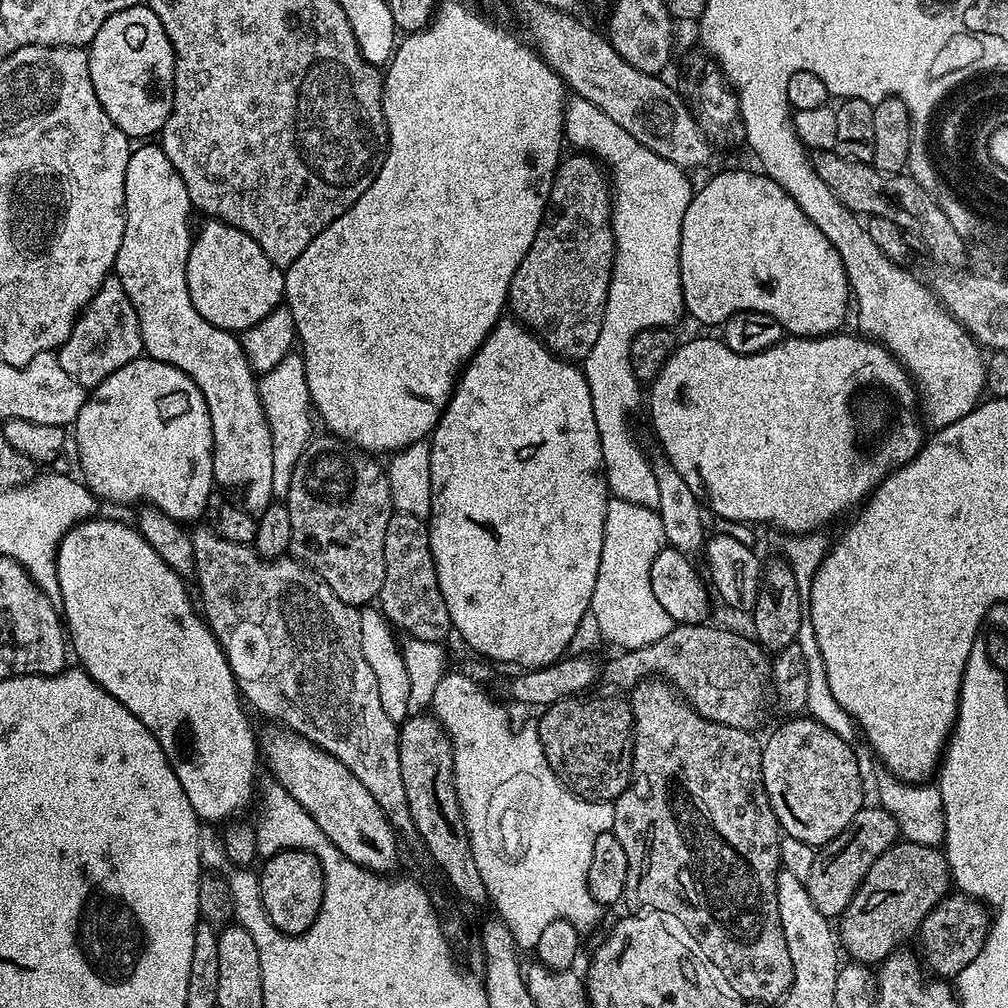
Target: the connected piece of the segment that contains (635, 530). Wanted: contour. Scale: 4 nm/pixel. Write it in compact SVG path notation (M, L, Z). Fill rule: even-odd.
M609 499L602 538L602 562L598 562L598 582L594 582L590 616L596 619L597 630L616 650L650 646L650 642L666 638L674 626L670 614L662 610L658 598L654 598L654 590L650 590L650 566L654 566L654 558L658 558L664 547L664 527L656 509Z

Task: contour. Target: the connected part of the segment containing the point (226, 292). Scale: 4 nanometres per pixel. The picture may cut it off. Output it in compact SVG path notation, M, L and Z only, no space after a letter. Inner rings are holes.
M208 218L203 222L205 224L201 226L200 232L198 228L195 233L186 262L186 286L190 290L190 302L194 302L194 310L198 310L206 322L233 334L242 333L262 322L266 314L281 307L284 300L284 272L274 266L266 254L262 254L262 246L258 246L250 234L220 220Z

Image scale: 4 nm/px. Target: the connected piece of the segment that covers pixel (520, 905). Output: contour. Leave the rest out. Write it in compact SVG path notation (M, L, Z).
M449 671L442 678L442 682L438 682L438 687L434 689L432 708L434 709L435 719L443 725L448 737L451 738L455 766L455 792L458 794L459 808L462 810L463 820L466 822L470 846L474 850L474 862L478 862L480 867L482 882L488 891L488 899L493 905L496 903L498 907L504 908L503 919L510 922L512 935L517 938L523 938L523 936L535 938L540 936L542 930L546 930L546 926L555 920L570 922L574 925L577 932L587 934L599 922L600 912L602 912L602 905L593 898L588 889L590 853L594 851L594 838L598 838L598 834L603 832L612 831L612 823L614 822L612 804L595 800L584 800L582 797L576 796L568 788L565 788L564 783L556 777L554 770L546 762L546 754L542 750L540 735L536 733L535 727L520 728L515 732L512 729L512 720L508 717L507 710L494 697L487 696L484 693L483 686L480 684L483 683L477 682L473 677L465 676L463 671Z

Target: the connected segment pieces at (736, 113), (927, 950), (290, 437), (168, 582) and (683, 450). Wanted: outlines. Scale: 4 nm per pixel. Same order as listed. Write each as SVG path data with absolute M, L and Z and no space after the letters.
M688 52L681 58L674 87L690 110L690 114L696 119L700 133L713 149L736 148L739 144L745 143L744 119L740 117L740 103L736 101L736 93L725 78L723 70L707 52Z
M963 894L945 896L934 910L930 910L930 914L926 914L926 918L920 924L918 941L920 940L921 949L919 948L919 951L922 953L927 971L936 978L959 976L962 970L966 970L966 966L970 966L970 962L974 962L974 958L978 958L982 946L988 941L989 927L989 909L979 900Z
M293 350L274 366L274 370L263 373L259 377L256 389L262 402L262 410L266 414L266 422L270 426L270 442L274 450L274 486L273 497L287 497L290 490L290 478L294 474L294 466L298 458L302 458L302 450L306 450L309 440L314 435L312 399L310 386L306 386L306 366L303 355Z
M100 519L81 520L65 534L56 548L58 590L62 594L62 602L59 607L62 609L62 620L66 625L66 636L70 641L71 651L74 653L75 659L76 656L80 659L79 667L86 675L94 678L94 682L98 682L98 686L102 686L102 690L106 690L106 694L110 694L115 700L122 702L122 706L126 706L126 710L130 710L130 714L134 714L134 718L138 718L138 722L142 722L142 726L146 726L146 730L150 730L156 735L174 774L178 774L178 782L182 782L182 790L186 790L186 798L190 798L190 806L194 806L201 821L231 821L233 818L239 817L236 815L251 802L252 792L254 796L254 789L258 784L258 771L256 772L258 736L255 731L252 733L252 724L248 721L249 709L241 697L240 688L230 670L230 662L226 658L218 638L208 627L207 620L197 609L196 612L192 609L192 600L188 597L187 586L184 585L187 584L185 577L180 576L170 566L166 566L166 562L162 562L162 558L158 558L158 550L154 550L154 546L150 546L150 542L146 542L146 538L142 538L142 534L131 523L123 524L120 520Z
M840 330L830 336L788 336L766 351L754 354L737 354L724 344L723 339L711 340L708 336L700 336L685 344L683 341L672 353L655 380L651 381L652 397L649 400L647 397L646 408L648 404L652 411L652 428L664 447L663 455L674 466L674 470L682 474L682 482L694 490L701 505L709 513L712 511L714 515L733 520L736 524L773 524L780 528L776 530L784 534L807 534L823 529L823 524L838 519L843 512L851 513L857 506L863 505L866 497L875 492L876 485L881 484L889 473L920 453L920 445L926 436L920 433L922 420L918 415L917 385L903 364L883 344L863 334L855 335L847 336L844 330Z

